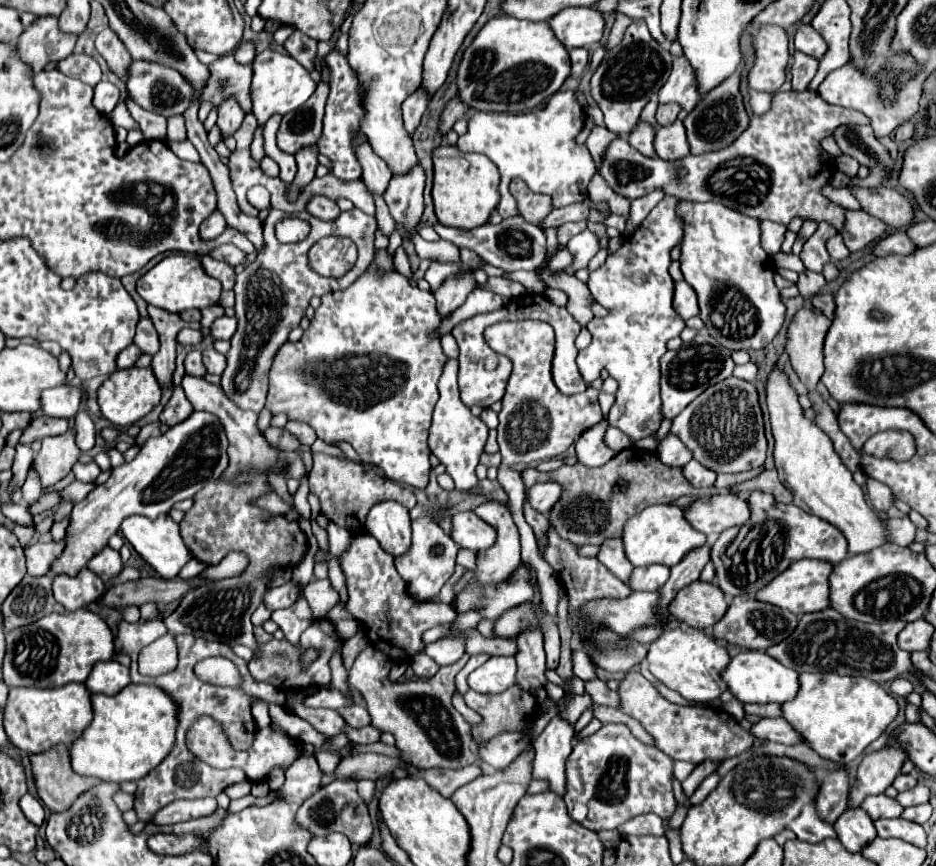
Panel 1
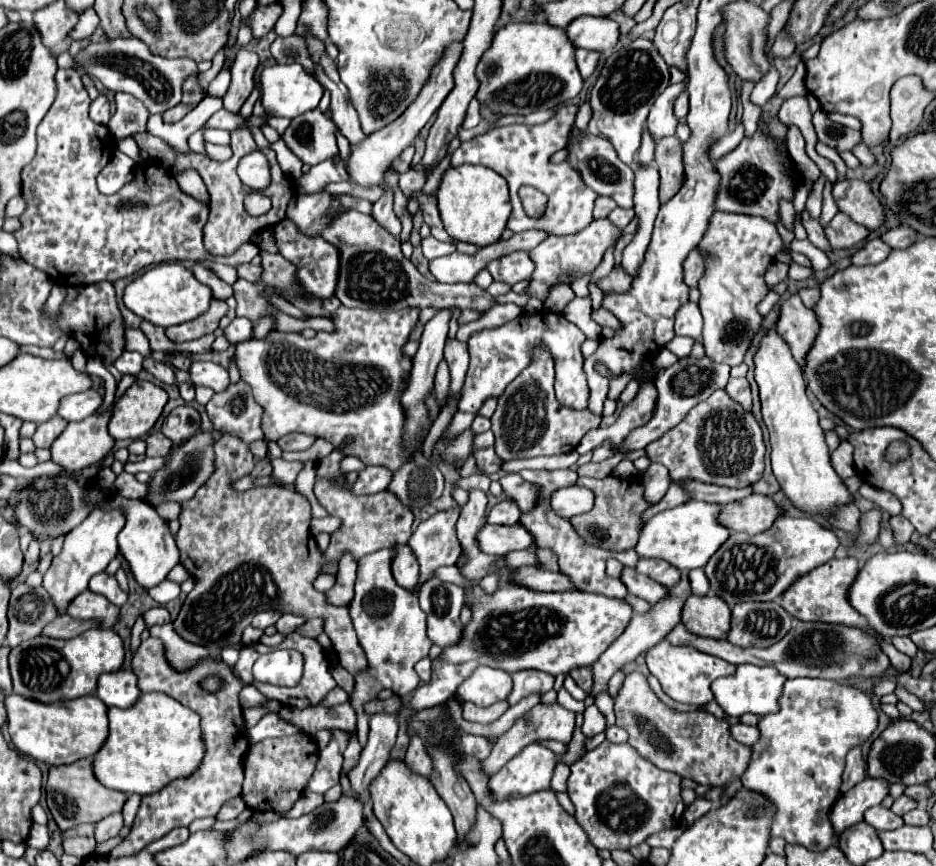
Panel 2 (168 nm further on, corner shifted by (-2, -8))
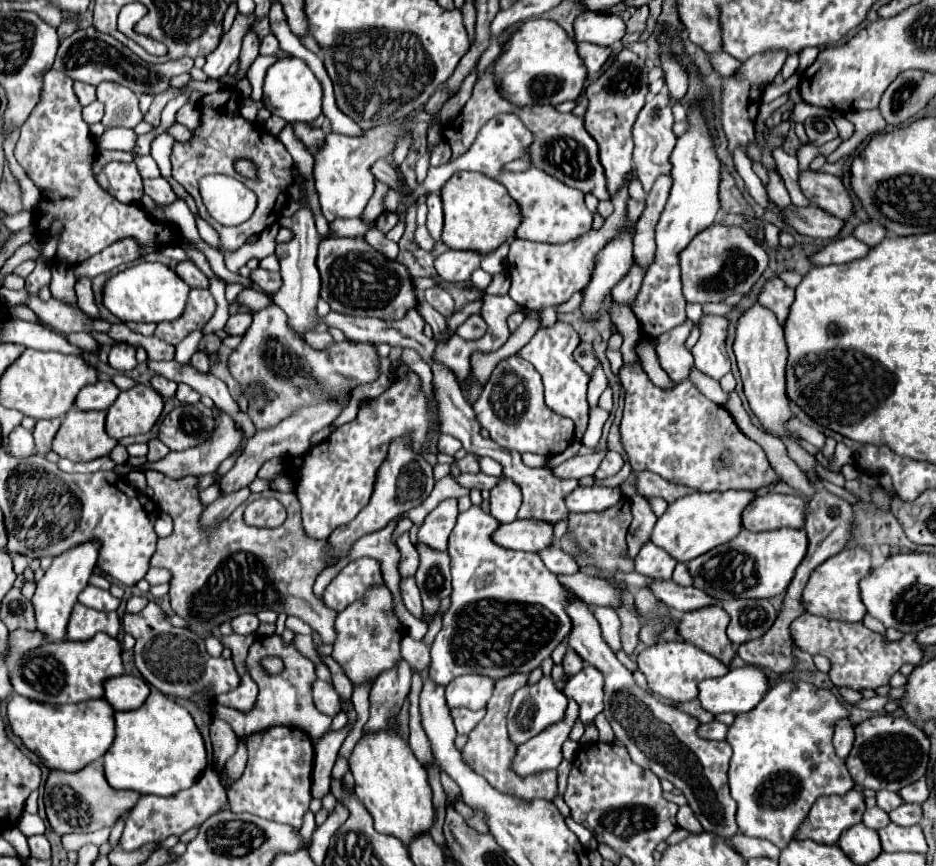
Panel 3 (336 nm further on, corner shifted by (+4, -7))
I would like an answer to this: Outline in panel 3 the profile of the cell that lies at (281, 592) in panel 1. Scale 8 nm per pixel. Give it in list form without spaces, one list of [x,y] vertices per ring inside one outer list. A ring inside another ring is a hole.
[[[242,614],[232,620],[232,628],[236,634],[254,634],[258,626],[260,626],[260,620],[256,614]]]

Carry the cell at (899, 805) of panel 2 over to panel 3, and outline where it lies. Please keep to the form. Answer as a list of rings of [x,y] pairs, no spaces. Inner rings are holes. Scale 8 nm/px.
[[[880,790],[876,794],[876,800],[878,800],[878,806],[884,810],[884,812],[892,812],[894,808],[898,808],[902,804],[902,798],[896,794],[896,792],[886,792],[886,790]]]

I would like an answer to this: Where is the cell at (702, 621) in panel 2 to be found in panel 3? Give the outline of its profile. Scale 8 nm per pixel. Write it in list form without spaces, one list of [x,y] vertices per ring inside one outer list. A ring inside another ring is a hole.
[[[704,606],[692,612],[684,612],[678,634],[708,652],[710,656],[718,658],[724,664],[730,664],[734,656],[734,646],[726,636],[728,614],[720,606]]]

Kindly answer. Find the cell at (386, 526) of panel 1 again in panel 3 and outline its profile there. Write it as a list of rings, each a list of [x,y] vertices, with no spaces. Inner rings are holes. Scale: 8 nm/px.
[[[414,576],[400,580],[400,594],[402,594],[402,602],[408,608],[408,612],[414,614],[416,618],[420,618],[422,616],[422,602],[420,602],[420,592],[418,592]]]

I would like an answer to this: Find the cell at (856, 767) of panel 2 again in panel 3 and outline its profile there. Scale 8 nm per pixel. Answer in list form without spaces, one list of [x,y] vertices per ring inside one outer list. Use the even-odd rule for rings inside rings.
[[[840,720],[836,724],[836,730],[834,730],[834,748],[836,748],[836,754],[846,760],[848,754],[850,754],[852,744],[854,744],[854,728],[852,728],[850,720]]]

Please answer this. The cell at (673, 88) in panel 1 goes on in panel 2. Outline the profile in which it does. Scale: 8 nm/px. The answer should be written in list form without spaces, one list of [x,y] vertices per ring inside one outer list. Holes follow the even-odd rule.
[[[670,85],[664,89],[664,93],[654,101],[650,115],[648,115],[648,131],[654,139],[662,139],[662,137],[670,137],[674,133],[666,133],[666,129],[674,131],[678,125],[678,119],[674,117],[672,109],[674,109],[674,101],[676,97],[684,91],[684,85]]]

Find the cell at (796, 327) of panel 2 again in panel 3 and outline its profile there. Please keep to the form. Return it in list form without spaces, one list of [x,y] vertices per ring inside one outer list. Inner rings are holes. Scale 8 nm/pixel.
[[[770,278],[762,290],[762,294],[758,296],[758,302],[764,308],[770,308],[778,322],[784,326],[786,318],[790,314],[790,306],[794,302],[794,290],[788,288],[780,278]]]

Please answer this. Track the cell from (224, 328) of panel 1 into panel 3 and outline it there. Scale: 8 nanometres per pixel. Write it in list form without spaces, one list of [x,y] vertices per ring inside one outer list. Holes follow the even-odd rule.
[[[234,314],[228,318],[226,326],[224,326],[224,332],[230,334],[230,336],[242,336],[252,324],[252,316],[250,314]]]

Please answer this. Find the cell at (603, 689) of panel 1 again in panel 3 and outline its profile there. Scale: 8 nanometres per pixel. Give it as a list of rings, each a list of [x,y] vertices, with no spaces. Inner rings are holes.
[[[568,648],[566,656],[564,656],[564,662],[562,662],[562,668],[568,676],[576,676],[584,668],[584,660],[580,660],[580,656],[572,648]]]

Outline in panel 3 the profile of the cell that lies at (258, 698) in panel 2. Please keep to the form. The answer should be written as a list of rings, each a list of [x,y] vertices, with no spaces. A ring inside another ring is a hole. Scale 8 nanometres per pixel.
[[[150,602],[140,614],[124,614],[124,630],[136,638],[134,656],[142,678],[166,696],[188,698],[190,692],[196,692],[206,684],[210,684],[214,696],[218,696],[240,686],[240,676],[232,660],[212,658],[204,648],[202,636],[190,632],[188,628],[170,626],[164,620],[162,608],[154,602]]]

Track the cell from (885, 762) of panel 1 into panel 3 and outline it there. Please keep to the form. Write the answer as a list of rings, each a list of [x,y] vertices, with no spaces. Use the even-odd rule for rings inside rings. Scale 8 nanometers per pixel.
[[[856,788],[842,796],[824,796],[818,798],[810,810],[810,820],[798,838],[810,838],[822,844],[836,844],[840,834],[862,822],[862,812],[866,810],[864,794]]]

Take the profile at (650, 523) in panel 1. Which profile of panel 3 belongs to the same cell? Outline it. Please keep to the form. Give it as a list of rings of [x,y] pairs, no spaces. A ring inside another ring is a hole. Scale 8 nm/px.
[[[726,490],[726,492],[696,492],[688,494],[666,508],[658,518],[650,542],[666,550],[674,560],[688,564],[690,560],[706,554],[708,550],[730,542],[740,530],[740,516],[746,504],[754,498],[752,490]]]

